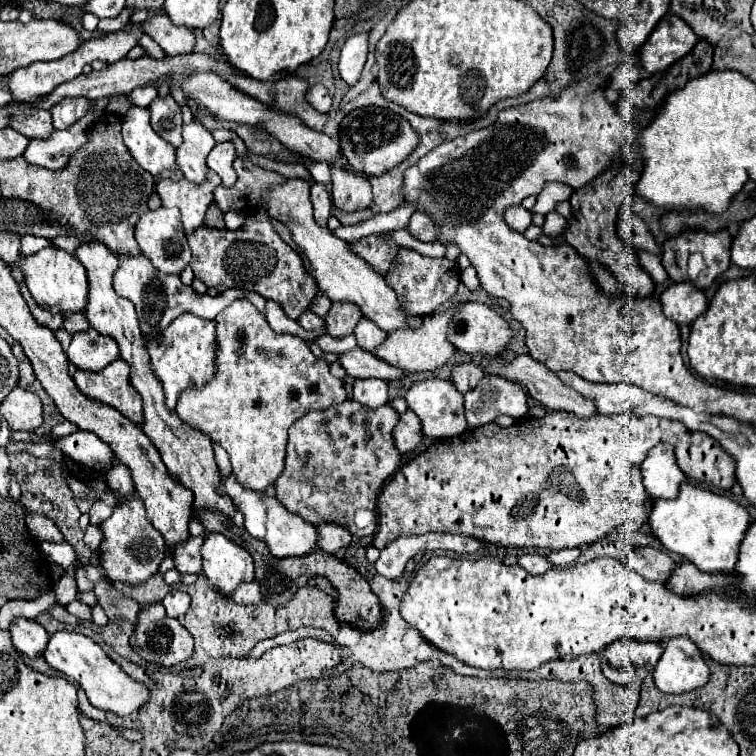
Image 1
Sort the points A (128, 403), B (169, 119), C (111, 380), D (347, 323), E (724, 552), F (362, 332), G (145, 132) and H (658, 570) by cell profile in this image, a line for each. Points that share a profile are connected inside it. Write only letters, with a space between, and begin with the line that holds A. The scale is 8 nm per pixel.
A C
B
D
E
F
G
H

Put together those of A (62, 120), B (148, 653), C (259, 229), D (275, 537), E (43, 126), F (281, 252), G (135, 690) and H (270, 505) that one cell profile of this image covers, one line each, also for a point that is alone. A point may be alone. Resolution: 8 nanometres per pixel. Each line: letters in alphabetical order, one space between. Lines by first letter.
A
B
C F
D H
E
G

